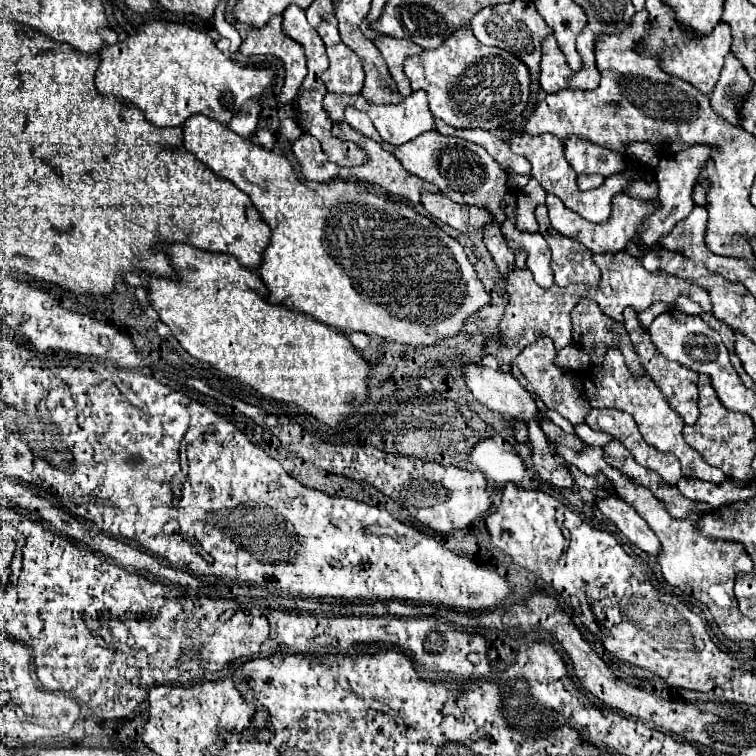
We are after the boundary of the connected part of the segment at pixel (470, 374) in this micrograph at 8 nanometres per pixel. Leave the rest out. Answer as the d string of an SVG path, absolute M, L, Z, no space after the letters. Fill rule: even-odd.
M470 364L464 368L464 374L468 378L468 388L472 390L474 398L488 406L490 410L502 414L504 418L518 418L518 420L524 420L524 422L530 422L530 420L540 420L542 418L542 412L540 408L536 406L536 398L532 392L528 392L510 372L504 372L504 370L494 370L494 368L486 368L486 366L476 366L476 364Z

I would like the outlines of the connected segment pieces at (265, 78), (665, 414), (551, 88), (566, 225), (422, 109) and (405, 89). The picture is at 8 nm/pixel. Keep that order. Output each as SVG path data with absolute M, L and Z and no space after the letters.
M148 20L138 28L138 34L124 42L106 46L100 52L100 70L96 72L96 88L100 94L114 94L138 106L146 120L158 128L182 126L190 116L204 114L220 124L228 124L244 106L244 102L258 98L272 82L272 68L248 68L222 54L206 32L192 30L190 26L165 20Z
M616 346L608 348L608 352L604 354L602 366L592 366L588 370L584 388L590 398L592 408L618 408L618 410L630 412L634 416L644 440L662 452L672 452L680 460L682 474L686 478L700 478L700 480L708 480L708 482L722 482L726 478L726 474L722 470L706 464L704 458L700 456L700 452L696 452L682 440L684 420L668 406L666 398L660 394L660 390L648 376L634 376L626 368L624 358L622 358L620 350L616 350Z
M548 36L542 46L542 60L540 60L540 86L550 94L550 92L560 92L560 90L594 90L600 82L600 72L594 66L595 42L592 40L578 41L576 48L582 58L584 58L584 70L572 72L566 64L566 58L558 50L558 42L554 36Z
M548 194L546 206L548 206L548 216L550 216L550 222L552 222L552 228L558 230L564 236L576 238L592 254L606 254L606 252L624 250L626 242L640 234L640 226L644 226L644 218L648 218L648 214L652 214L652 210L660 210L660 202L658 200L656 202L644 202L644 200L632 198L628 194L616 194L614 200L612 200L612 216L610 216L610 220L606 224L592 224L588 220L582 220L576 212L568 210L566 206L562 206L560 198L556 198L554 194Z
M424 90L412 92L404 102L400 104L386 104L386 106L376 106L366 102L362 96L337 95L336 98L348 98L348 106L354 106L362 112L366 112L380 132L382 140L390 144L404 144L418 134L432 130L432 114L428 110L428 100Z
M382 36L382 38L378 38L374 44L376 44L376 48L380 50L380 54L384 56L386 64L388 64L388 70L390 70L394 82L398 84L400 94L408 96L408 94L412 92L412 88L410 88L410 82L408 82L408 78L406 78L406 74L404 74L404 70L402 70L402 64L404 64L404 60L406 60L408 56L420 54L424 48L416 46L416 44L410 42L410 40L398 40L398 38L392 38L392 36Z

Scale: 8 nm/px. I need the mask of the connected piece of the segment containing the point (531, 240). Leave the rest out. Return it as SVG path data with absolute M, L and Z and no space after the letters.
M508 200L508 206L504 208L506 212L506 220L502 222L502 234L508 240L514 240L518 246L526 248L528 258L526 258L526 266L532 270L534 280L548 288L554 284L552 280L552 270L550 270L550 248L546 244L546 238L538 232L538 234L528 234L516 228L516 218L514 218L514 206Z

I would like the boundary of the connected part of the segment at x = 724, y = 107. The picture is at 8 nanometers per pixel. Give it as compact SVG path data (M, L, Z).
M728 52L720 78L714 86L714 92L710 94L712 108L716 110L716 114L726 118L726 122L740 126L740 106L744 106L744 98L750 92L752 78L748 70L744 70L744 64L732 52Z

